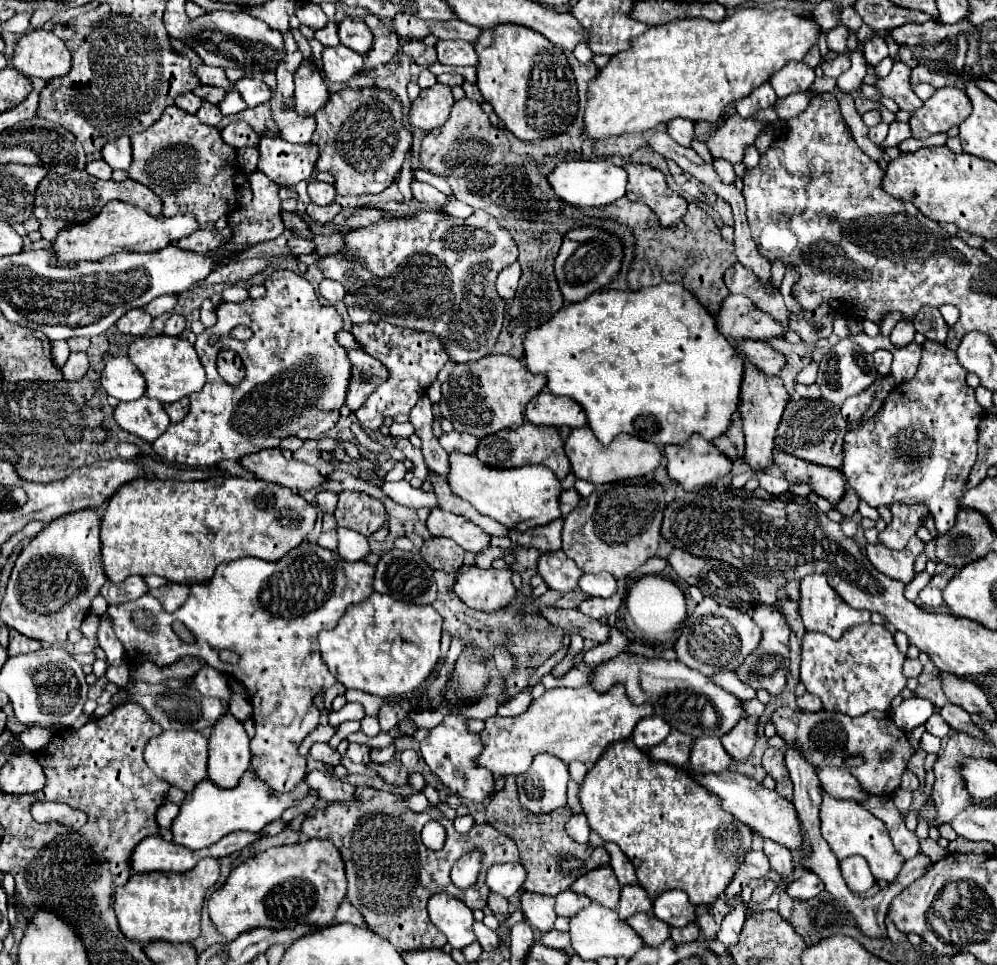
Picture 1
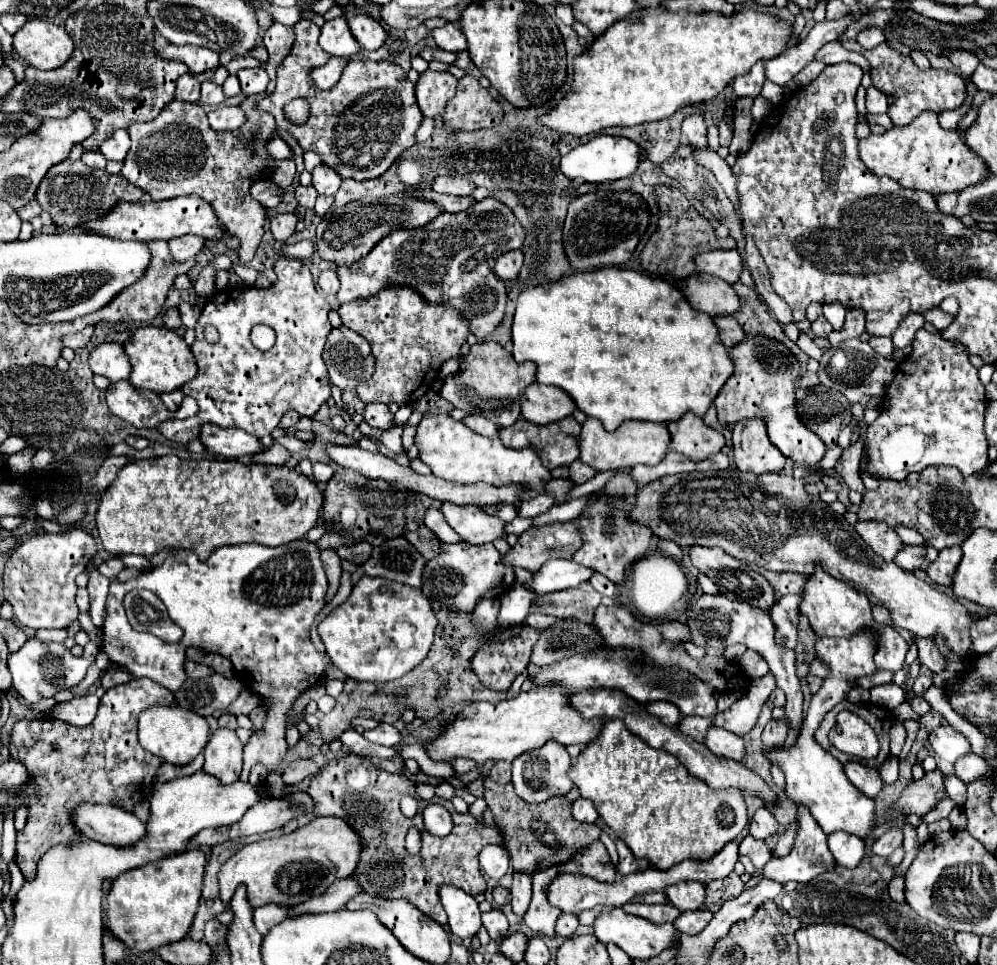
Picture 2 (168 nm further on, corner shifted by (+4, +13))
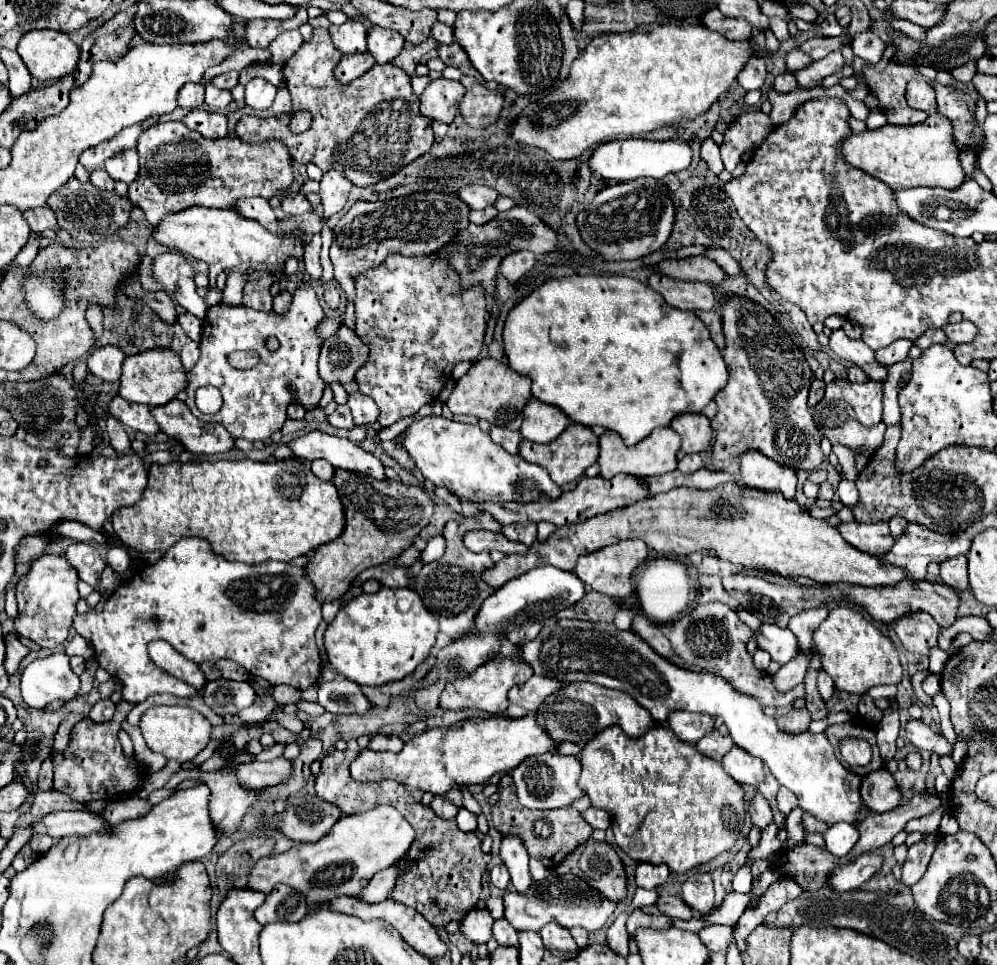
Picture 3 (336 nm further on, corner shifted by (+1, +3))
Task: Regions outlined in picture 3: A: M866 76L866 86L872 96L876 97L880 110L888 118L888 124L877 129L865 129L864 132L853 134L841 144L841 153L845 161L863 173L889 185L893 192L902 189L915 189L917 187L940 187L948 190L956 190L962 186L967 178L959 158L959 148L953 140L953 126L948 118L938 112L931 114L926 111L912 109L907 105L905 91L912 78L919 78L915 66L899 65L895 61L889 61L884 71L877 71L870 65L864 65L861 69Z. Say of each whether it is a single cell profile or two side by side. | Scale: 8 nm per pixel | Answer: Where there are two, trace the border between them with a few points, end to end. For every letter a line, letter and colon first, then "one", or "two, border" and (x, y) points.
A: two, border (929, 114), (916, 124), (888, 124)

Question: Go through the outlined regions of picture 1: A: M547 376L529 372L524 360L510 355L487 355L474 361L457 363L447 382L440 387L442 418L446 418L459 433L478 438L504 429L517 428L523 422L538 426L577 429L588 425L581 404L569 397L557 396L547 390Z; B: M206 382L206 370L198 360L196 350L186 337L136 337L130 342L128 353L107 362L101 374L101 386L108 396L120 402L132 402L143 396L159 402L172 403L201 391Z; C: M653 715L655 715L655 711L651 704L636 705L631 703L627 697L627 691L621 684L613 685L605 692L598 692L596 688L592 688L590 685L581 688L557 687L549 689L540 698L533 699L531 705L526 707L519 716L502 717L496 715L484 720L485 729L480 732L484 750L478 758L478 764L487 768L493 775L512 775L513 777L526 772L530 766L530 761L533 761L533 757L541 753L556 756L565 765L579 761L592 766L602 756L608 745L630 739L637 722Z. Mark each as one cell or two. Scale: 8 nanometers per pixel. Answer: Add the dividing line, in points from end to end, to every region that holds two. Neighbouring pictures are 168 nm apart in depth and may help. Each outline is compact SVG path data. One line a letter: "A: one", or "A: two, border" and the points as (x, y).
A: two, border (546, 390), (544, 389), (537, 393), (526, 404), (524, 409), (526, 420)
B: two, border (127, 354), (130, 361), (142, 375), (146, 394)
C: one

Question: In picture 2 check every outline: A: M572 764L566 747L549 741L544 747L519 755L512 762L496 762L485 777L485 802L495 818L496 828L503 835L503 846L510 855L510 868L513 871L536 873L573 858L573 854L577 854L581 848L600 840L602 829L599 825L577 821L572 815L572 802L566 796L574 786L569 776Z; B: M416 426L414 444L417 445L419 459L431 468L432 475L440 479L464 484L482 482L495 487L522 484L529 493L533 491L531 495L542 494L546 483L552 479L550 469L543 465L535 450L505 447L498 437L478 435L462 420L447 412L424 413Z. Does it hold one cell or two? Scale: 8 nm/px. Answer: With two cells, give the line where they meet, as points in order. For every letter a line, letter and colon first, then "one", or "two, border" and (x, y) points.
A: two, border (512, 762), (511, 783), (523, 801), (535, 803), (551, 796), (565, 796)
B: one

